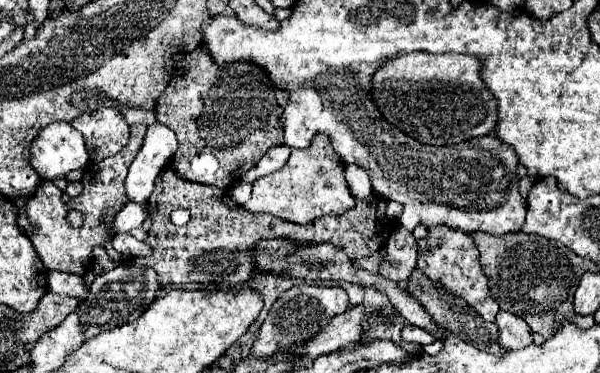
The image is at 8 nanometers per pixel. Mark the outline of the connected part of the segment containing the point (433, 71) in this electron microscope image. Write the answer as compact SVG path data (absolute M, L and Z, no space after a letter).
M412 52L408 56L398 56L382 66L372 76L372 92L370 98L382 112L382 116L396 128L400 128L406 136L412 136L414 140L422 144L434 144L434 146L448 146L458 144L470 138L478 138L484 134L490 134L496 124L496 102L494 96L488 92L486 84L478 76L478 60L472 56L462 54L442 54L434 56L428 52Z

